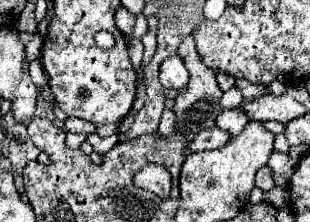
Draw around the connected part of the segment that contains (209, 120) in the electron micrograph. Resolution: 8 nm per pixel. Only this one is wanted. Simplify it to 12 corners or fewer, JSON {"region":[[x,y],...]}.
{"region":[[194,45],[178,47],[190,83],[174,101],[174,131],[196,135],[216,125],[216,75]]}

